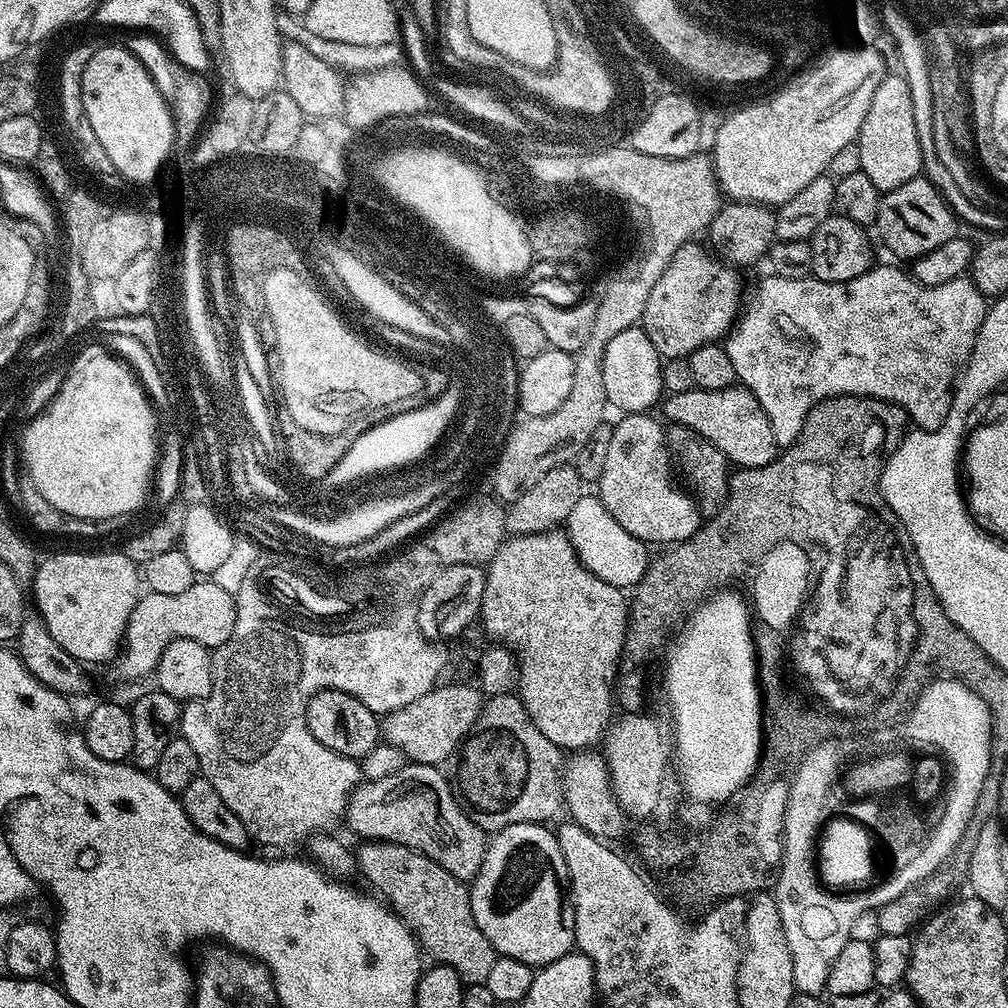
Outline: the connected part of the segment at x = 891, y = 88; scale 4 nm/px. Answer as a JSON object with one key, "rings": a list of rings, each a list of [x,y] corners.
{"rings":[[[885,75],[878,90],[874,90],[874,99],[870,101],[870,110],[866,110],[854,152],[860,155],[859,171],[864,172],[882,194],[898,190],[902,182],[910,182],[921,175],[922,150],[919,149],[918,131],[914,124],[910,86],[903,75]]]}

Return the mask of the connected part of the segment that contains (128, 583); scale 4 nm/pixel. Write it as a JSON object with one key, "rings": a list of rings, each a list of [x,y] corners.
{"rings":[[[123,551],[116,552],[56,552],[39,561],[36,574],[32,577],[30,596],[36,599],[35,611],[50,634],[54,634],[54,642],[66,650],[76,660],[85,665],[104,664],[115,661],[124,642],[124,631],[128,619],[138,597],[142,592],[142,576],[138,565],[124,556]]]}

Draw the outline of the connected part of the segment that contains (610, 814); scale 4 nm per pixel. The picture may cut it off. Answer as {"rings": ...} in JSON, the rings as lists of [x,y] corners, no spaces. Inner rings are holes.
{"rings":[[[576,750],[567,757],[562,768],[563,807],[569,812],[571,823],[582,826],[591,836],[605,842],[616,842],[620,835],[630,827],[630,820],[616,801],[612,789],[612,779],[608,773],[608,762],[600,750]]]}

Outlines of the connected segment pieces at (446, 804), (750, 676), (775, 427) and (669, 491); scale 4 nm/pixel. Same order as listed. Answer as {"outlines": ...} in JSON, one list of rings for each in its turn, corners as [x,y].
{"outlines":[[[[405,763],[402,770],[390,774],[390,778],[378,778],[377,780],[364,780],[352,792],[348,800],[346,813],[346,828],[358,835],[364,836],[368,842],[383,842],[386,844],[401,844],[412,848],[416,852],[426,854],[442,870],[450,870],[454,878],[471,882],[478,874],[482,866],[482,858],[488,849],[489,837],[484,829],[475,824],[460,807],[459,799],[453,785],[440,773],[441,769],[434,764]]],[[[720,590],[715,594],[709,595],[708,598],[687,617],[686,627],[675,637],[674,643],[667,649],[666,655],[668,654],[668,665],[664,668],[664,692],[668,695],[669,706],[672,707],[672,728],[676,731],[676,744],[674,740],[675,771],[682,776],[682,783],[687,784],[688,791],[692,793],[692,796],[699,797],[699,800],[714,800],[719,806],[727,805],[737,793],[747,789],[752,777],[756,774],[757,768],[760,767],[763,747],[764,717],[762,713],[762,691],[758,681],[757,647],[752,638],[750,608],[743,595],[740,597],[734,592],[724,591],[728,590]]],[[[892,264],[873,266],[866,274],[858,278],[850,278],[846,282],[828,284],[825,280],[809,278],[806,280],[787,280],[775,274],[768,277],[756,288],[756,297],[742,308],[742,315],[736,320],[734,327],[726,336],[724,349],[730,354],[730,362],[734,362],[734,374],[737,381],[753,392],[762,410],[766,412],[770,427],[774,432],[776,444],[780,450],[791,449],[792,443],[800,437],[808,411],[818,403],[831,396],[872,396],[875,400],[885,400],[907,412],[907,419],[917,429],[934,432],[946,422],[946,414],[952,405],[952,390],[956,377],[960,375],[970,354],[976,345],[978,330],[988,316],[990,304],[978,290],[978,286],[967,275],[954,278],[950,282],[942,282],[942,286],[926,286],[912,279],[907,271],[895,268]]],[[[643,412],[624,414],[619,418],[621,420],[615,421],[612,430],[606,467],[598,485],[600,501],[610,514],[614,514],[623,530],[629,531],[647,546],[686,542],[686,538],[700,529],[702,508],[683,487],[680,489],[676,485],[674,456],[668,453],[670,440],[664,437],[663,426],[652,414]]]]}

